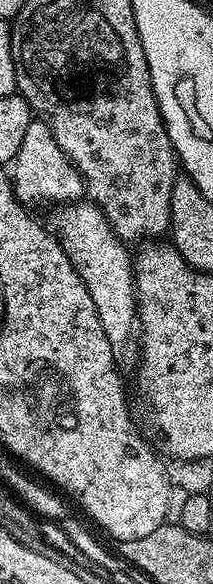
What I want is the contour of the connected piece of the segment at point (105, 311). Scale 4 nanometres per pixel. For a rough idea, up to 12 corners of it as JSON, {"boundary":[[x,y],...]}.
{"boundary":[[90,200],[54,232],[93,295],[115,364],[139,364],[132,254]]}

